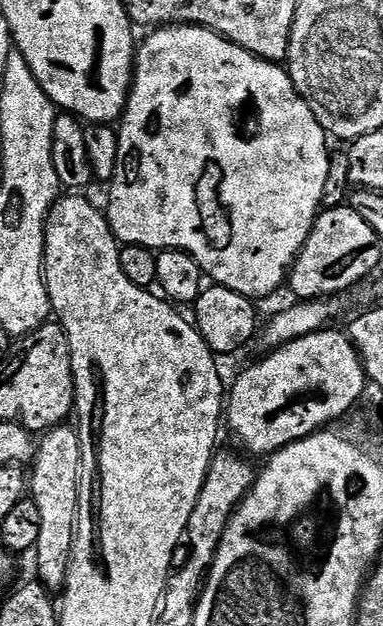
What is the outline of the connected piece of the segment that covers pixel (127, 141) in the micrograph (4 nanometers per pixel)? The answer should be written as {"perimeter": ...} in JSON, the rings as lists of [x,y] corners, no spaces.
{"perimeter":[[[176,24],[174,26],[165,26],[155,28],[150,31],[151,34],[147,39],[142,39],[141,45],[138,47],[135,56],[135,72],[131,84],[131,95],[127,98],[127,107],[123,109],[123,117],[117,126],[119,135],[119,151],[117,152],[117,172],[111,177],[109,189],[111,195],[107,198],[107,206],[105,205],[105,213],[107,223],[111,225],[111,231],[115,233],[120,243],[129,246],[144,246],[156,252],[164,250],[184,250],[189,256],[193,256],[197,260],[197,264],[203,269],[204,275],[212,283],[229,288],[233,292],[237,292],[241,296],[252,300],[260,300],[259,298],[267,298],[279,285],[288,281],[291,267],[295,265],[296,258],[303,251],[305,240],[309,240],[309,232],[315,227],[315,220],[321,213],[322,193],[325,192],[326,177],[329,175],[329,166],[331,154],[327,150],[327,142],[329,143],[329,135],[324,130],[322,124],[317,120],[315,113],[309,108],[309,104],[297,92],[297,88],[293,84],[290,74],[282,65],[274,62],[266,62],[265,59],[259,58],[255,54],[249,53],[245,48],[241,48],[237,44],[233,44],[229,39],[216,32],[216,30],[208,30],[206,26],[193,26],[190,24]]]}

